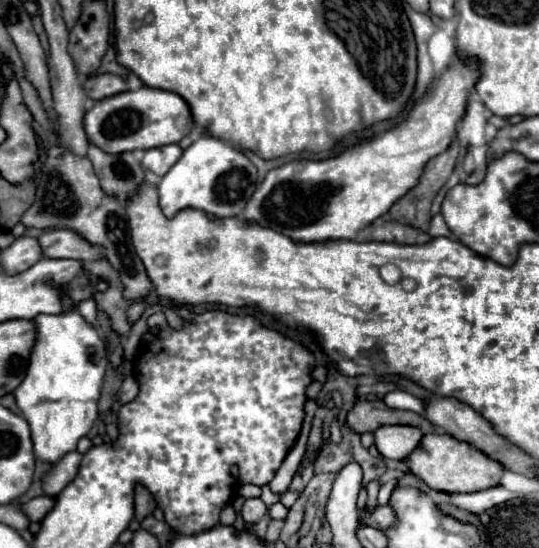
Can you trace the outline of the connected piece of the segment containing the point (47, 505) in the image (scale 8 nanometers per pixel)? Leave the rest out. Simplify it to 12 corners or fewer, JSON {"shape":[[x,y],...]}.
{"shape":[[39,496],[19,504],[31,522],[41,522],[55,500]]}

